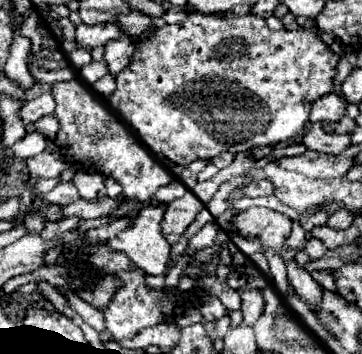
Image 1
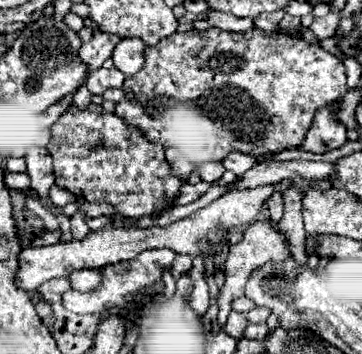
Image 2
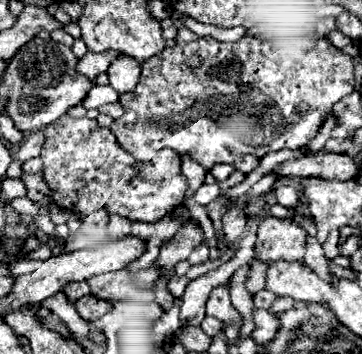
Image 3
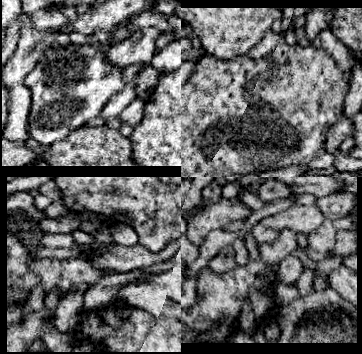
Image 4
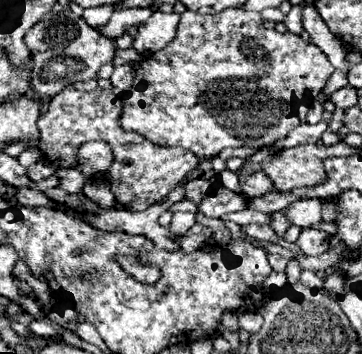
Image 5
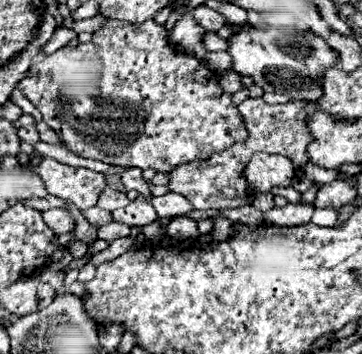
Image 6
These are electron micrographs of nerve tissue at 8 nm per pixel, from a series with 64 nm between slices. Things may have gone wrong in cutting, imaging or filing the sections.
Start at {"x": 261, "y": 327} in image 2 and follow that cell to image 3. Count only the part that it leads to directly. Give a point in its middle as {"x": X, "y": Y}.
{"x": 266, "y": 325}

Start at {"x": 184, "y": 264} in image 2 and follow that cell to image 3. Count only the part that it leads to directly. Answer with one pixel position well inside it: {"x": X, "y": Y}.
{"x": 201, "y": 255}

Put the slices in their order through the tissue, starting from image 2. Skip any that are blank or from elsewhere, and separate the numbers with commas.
2, 3, 1, 4, 5, 6

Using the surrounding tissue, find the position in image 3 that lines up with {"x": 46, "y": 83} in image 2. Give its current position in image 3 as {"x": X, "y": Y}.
{"x": 39, "y": 104}

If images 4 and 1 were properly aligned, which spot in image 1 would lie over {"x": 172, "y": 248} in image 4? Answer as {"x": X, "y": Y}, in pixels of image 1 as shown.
{"x": 156, "y": 192}

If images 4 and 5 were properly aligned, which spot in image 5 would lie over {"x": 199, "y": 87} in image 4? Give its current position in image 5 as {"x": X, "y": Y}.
{"x": 184, "y": 47}

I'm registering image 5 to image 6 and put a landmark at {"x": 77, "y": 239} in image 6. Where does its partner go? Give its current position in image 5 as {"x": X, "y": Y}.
{"x": 290, "y": 224}

